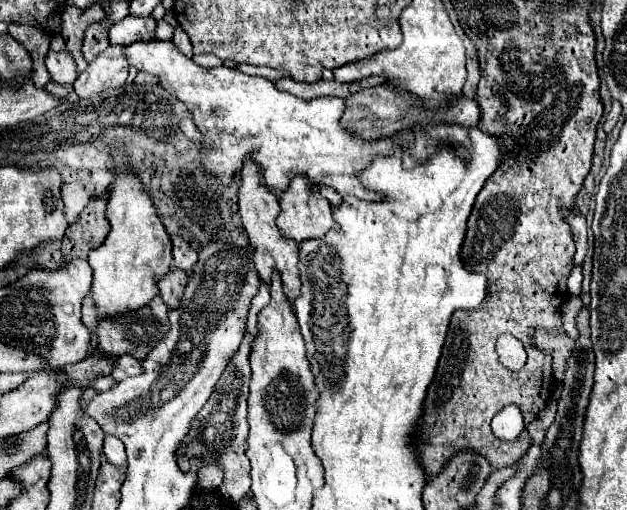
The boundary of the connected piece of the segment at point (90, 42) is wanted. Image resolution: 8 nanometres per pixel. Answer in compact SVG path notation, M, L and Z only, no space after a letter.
M92 25L86 29L84 41L82 41L82 55L86 59L86 63L94 61L110 43L108 43L108 25Z

